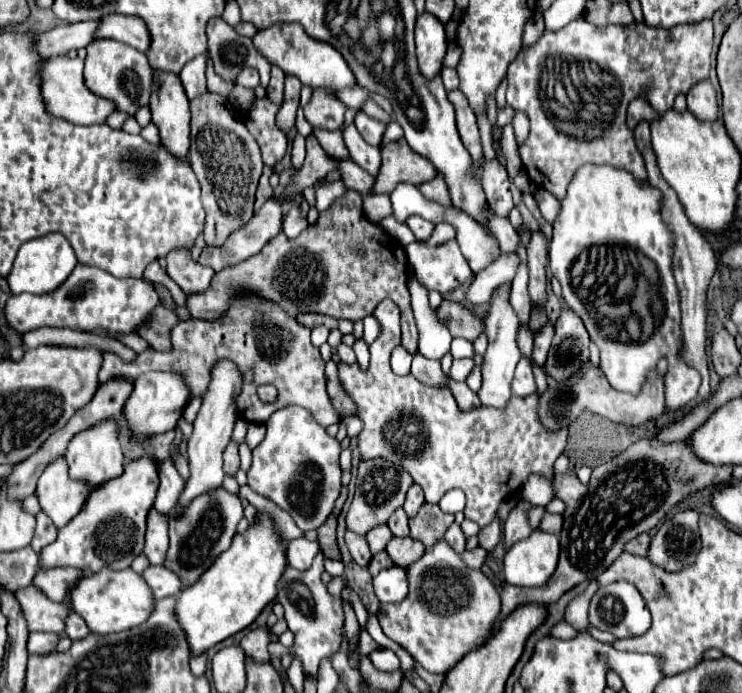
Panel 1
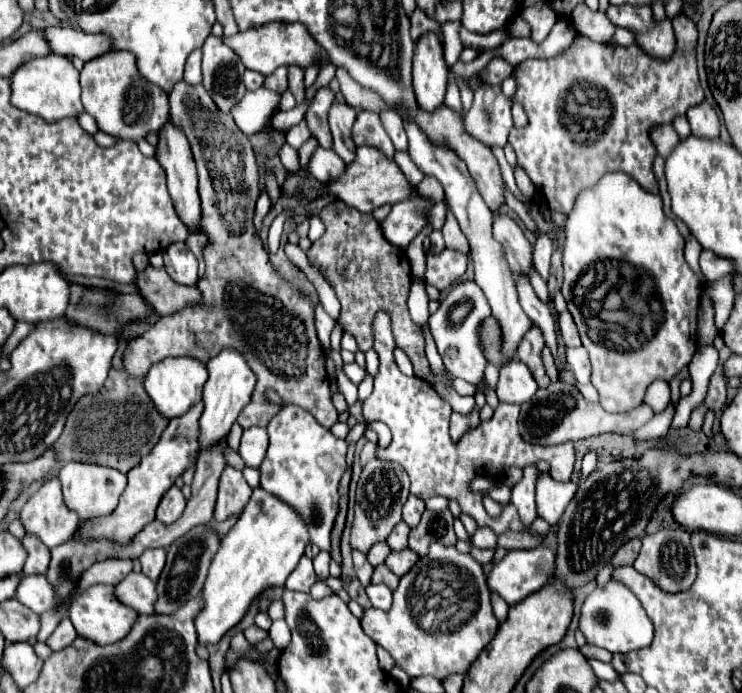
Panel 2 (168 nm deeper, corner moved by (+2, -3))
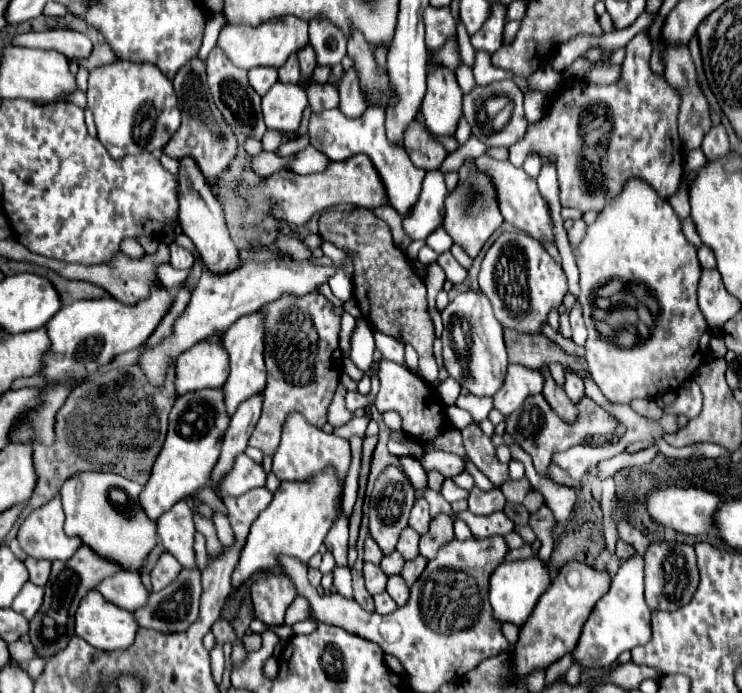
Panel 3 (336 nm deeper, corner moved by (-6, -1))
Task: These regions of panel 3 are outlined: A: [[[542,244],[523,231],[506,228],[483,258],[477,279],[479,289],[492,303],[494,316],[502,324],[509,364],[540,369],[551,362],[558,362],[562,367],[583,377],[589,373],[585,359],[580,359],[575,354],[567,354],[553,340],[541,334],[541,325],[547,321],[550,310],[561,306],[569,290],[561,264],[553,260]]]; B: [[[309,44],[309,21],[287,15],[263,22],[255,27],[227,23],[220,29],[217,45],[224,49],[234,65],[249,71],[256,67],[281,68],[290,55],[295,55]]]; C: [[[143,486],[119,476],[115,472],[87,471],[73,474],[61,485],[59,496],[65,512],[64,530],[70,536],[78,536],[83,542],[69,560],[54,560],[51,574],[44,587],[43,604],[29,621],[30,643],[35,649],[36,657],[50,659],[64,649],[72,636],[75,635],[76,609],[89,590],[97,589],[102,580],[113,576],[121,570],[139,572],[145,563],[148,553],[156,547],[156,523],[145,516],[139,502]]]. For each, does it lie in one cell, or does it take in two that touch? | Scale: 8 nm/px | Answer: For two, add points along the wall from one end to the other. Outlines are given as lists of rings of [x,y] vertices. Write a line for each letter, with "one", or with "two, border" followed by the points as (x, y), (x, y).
A: two, border (503, 329), (510, 327), (520, 332), (540, 333)
B: one
C: two, border (83, 543), (89, 545), (100, 555), (112, 559), (123, 569)

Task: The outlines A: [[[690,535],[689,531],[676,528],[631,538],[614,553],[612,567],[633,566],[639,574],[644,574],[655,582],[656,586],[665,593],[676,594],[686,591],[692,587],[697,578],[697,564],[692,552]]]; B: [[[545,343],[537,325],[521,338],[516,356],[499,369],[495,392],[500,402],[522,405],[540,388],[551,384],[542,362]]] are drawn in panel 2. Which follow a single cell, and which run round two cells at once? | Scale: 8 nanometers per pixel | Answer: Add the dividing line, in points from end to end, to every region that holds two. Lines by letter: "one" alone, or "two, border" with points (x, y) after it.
A: two, border (641, 537), (639, 552), (633, 561), (633, 565)
B: two, border (514, 357), (527, 367), (538, 389)

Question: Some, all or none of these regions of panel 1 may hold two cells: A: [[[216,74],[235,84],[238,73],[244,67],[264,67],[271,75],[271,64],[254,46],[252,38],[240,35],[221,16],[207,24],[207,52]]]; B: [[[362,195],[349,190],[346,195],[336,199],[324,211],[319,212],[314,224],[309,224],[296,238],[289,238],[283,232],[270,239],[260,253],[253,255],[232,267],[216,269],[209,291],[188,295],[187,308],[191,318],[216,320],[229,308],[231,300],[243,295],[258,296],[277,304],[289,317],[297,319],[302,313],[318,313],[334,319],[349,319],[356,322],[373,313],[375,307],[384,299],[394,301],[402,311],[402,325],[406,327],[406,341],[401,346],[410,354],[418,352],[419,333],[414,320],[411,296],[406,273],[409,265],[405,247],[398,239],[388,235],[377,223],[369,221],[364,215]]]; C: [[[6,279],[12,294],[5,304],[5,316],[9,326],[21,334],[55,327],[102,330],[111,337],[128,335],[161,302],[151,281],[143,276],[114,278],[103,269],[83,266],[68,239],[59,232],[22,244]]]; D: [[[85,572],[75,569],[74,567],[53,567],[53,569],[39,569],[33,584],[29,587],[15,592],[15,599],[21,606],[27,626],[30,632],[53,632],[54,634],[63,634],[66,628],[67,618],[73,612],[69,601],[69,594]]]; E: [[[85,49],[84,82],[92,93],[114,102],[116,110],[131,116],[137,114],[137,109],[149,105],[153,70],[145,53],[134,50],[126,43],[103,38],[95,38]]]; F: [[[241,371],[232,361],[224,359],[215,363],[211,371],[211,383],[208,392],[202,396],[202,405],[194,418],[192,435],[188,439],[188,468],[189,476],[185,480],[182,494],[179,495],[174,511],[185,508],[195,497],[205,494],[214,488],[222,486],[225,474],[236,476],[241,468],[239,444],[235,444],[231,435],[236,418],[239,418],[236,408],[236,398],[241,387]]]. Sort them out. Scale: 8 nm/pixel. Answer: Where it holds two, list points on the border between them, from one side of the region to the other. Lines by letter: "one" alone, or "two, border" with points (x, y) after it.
A: one
B: one
C: two, border (78, 261), (65, 279), (50, 293), (20, 293), (11, 295)
D: two, border (33, 583), (54, 601), (68, 601)
E: one
F: two, border (231, 438), (222, 453), (222, 468), (225, 473)

